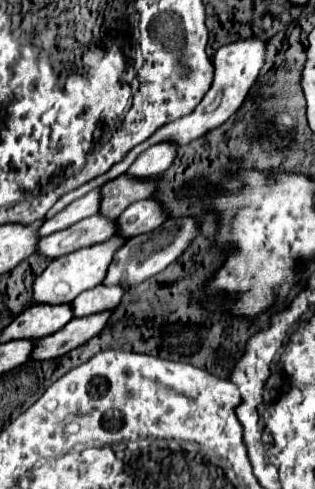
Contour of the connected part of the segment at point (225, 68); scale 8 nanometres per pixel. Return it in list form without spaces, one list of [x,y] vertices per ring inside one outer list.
[[[245,38],[245,40],[237,40],[237,42],[231,42],[231,44],[221,46],[221,48],[215,52],[215,60],[213,60],[213,66],[215,66],[213,84],[211,84],[209,92],[205,94],[205,98],[201,100],[201,104],[195,108],[195,112],[183,116],[183,120],[175,120],[175,122],[171,122],[171,124],[165,124],[163,128],[159,128],[159,132],[155,132],[153,136],[149,136],[143,144],[137,144],[137,146],[133,148],[133,152],[125,156],[125,160],[121,160],[119,164],[113,164],[103,176],[99,176],[99,178],[95,178],[95,180],[91,180],[91,182],[79,186],[77,190],[73,190],[73,192],[61,196],[61,198],[53,204],[53,208],[47,212],[47,218],[51,218],[51,216],[55,216],[57,212],[61,212],[65,206],[69,206],[73,200],[85,196],[89,190],[93,190],[93,188],[97,188],[97,186],[101,186],[101,184],[105,184],[105,182],[109,182],[109,180],[121,176],[123,172],[127,172],[127,168],[133,164],[133,160],[135,160],[143,150],[147,150],[149,146],[153,146],[153,144],[157,144],[157,142],[163,142],[163,140],[177,140],[177,144],[189,144],[191,140],[203,136],[205,132],[209,132],[209,130],[221,126],[229,116],[233,116],[233,114],[241,108],[241,104],[243,104],[243,100],[247,98],[249,90],[251,90],[253,84],[257,82],[257,76],[259,76],[263,64],[265,64],[265,52],[267,52],[267,42],[261,40],[261,38]]]

